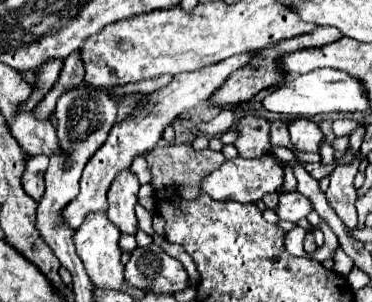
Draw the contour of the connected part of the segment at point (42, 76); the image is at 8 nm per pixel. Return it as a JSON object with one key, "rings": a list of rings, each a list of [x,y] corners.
{"rings":[[[47,61],[47,65],[43,65],[43,69],[39,69],[39,79],[33,89],[31,101],[27,101],[27,109],[35,109],[37,101],[41,101],[43,95],[55,85],[61,67],[63,67],[63,61]]]}

